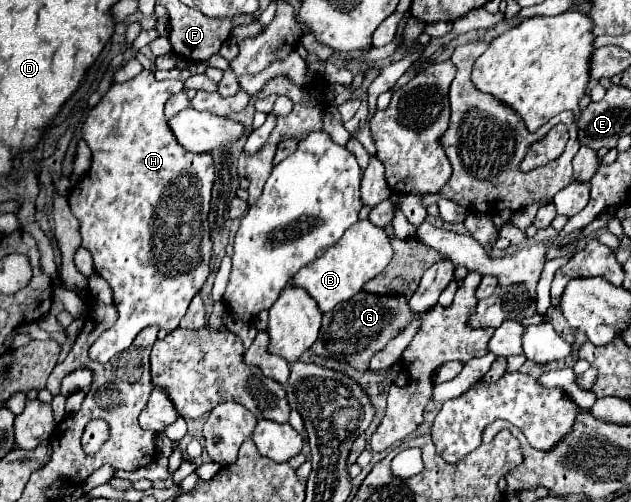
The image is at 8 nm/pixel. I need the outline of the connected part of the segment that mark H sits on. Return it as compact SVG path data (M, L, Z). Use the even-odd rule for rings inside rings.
M142 71L136 77L124 81L124 83L112 83L110 91L102 97L102 101L90 109L86 121L82 123L82 137L88 143L90 151L92 151L92 165L88 169L88 173L70 189L68 193L68 203L70 209L74 213L74 217L80 221L80 231L82 231L82 247L86 247L92 253L94 259L94 269L100 277L104 277L110 287L114 289L114 305L118 309L118 321L106 329L90 347L90 357L98 363L106 363L110 361L116 353L126 351L134 337L150 325L156 325L160 329L166 331L174 331L180 323L180 319L186 315L186 309L192 301L192 297L202 289L210 269L208 269L208 261L210 261L210 251L212 251L212 241L210 241L210 227L208 227L208 211L210 211L210 191L214 185L214 161L212 155L196 155L196 153L188 153L184 151L184 147L180 147L180 143L176 141L172 129L168 127L168 121L164 117L164 103L176 95L184 91L184 81L156 81L152 71Z

